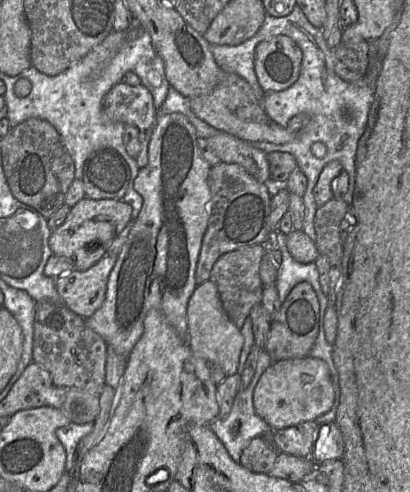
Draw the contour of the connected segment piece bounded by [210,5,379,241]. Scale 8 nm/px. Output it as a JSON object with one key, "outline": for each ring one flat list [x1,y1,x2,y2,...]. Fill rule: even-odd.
{"outline":[[295,5,290,14,283,17,274,17,269,14,265,15,264,21,259,30,248,40,234,46,229,45,215,45,210,44,210,51,221,70,233,73,248,82,258,99,261,100,263,108,268,115,269,119,281,127,286,127,289,120,299,113,306,113,309,115,310,120,306,126,299,132,292,132,296,134,295,140,285,144,274,144,271,142,249,142,254,147,262,150,266,154,273,151,287,152,294,156,297,166,301,169,303,174,307,178,307,186,304,192,303,201,305,206,305,214,303,220,302,231,313,241,316,239,316,233,314,228,314,217,317,210,317,205,313,196,313,190,319,178,322,169,331,161,338,161,343,170,348,173,349,185,344,201,348,206,351,206,353,200,354,187,356,182,356,169,355,169,355,157,358,141,363,134,370,110,371,103,373,101,373,80,377,80,379,74,379,59,378,54,374,56,371,42,369,44,369,69,364,77,356,82,347,82,341,79,334,70,334,48,330,48,323,38,322,29,314,27,306,18,301,8],[277,35,286,35,290,37,300,48,302,52,302,63,297,80,288,88,282,91,266,91,264,92,260,84,257,81,254,68,255,50,258,44,268,40],[315,142,321,142,326,147,326,153,323,157,316,157,312,152,312,145]]}

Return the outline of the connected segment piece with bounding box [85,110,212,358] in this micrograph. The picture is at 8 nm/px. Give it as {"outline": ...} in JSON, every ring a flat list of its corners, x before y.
{"outline":[[160,113,148,146,149,162,134,180,143,206,122,247,107,281,102,306,85,324,98,333,107,346,127,358,144,331,144,319,152,309,159,310,180,337,188,342,187,305,196,284,196,268,209,220,211,191,208,174,212,167,200,154,194,126,181,113]]}

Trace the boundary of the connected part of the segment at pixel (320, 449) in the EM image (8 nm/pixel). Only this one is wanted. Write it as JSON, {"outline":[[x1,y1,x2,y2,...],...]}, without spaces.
{"outline":[[335,422,318,424,314,431,310,459,316,464,329,460,342,460,344,441]]}

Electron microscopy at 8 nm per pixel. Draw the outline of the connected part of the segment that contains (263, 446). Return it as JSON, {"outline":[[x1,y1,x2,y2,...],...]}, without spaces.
{"outline":[[255,437,242,450,239,463,246,469,268,474,278,456,279,451,263,437]]}

